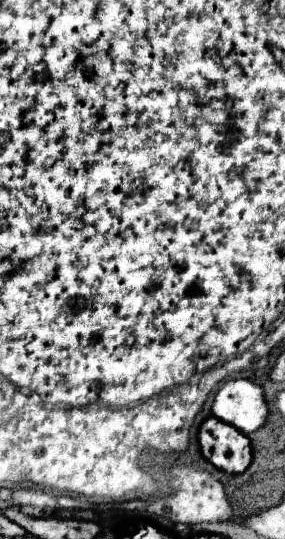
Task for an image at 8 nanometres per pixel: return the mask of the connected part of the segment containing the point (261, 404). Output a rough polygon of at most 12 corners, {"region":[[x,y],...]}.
{"region":[[226,380],[212,414],[244,434],[268,416],[262,388]]}

